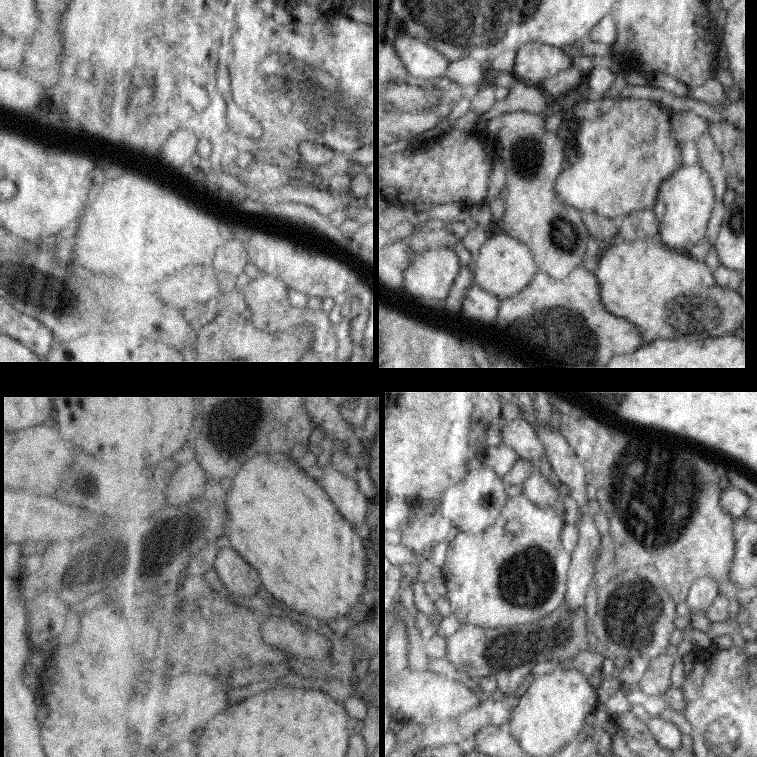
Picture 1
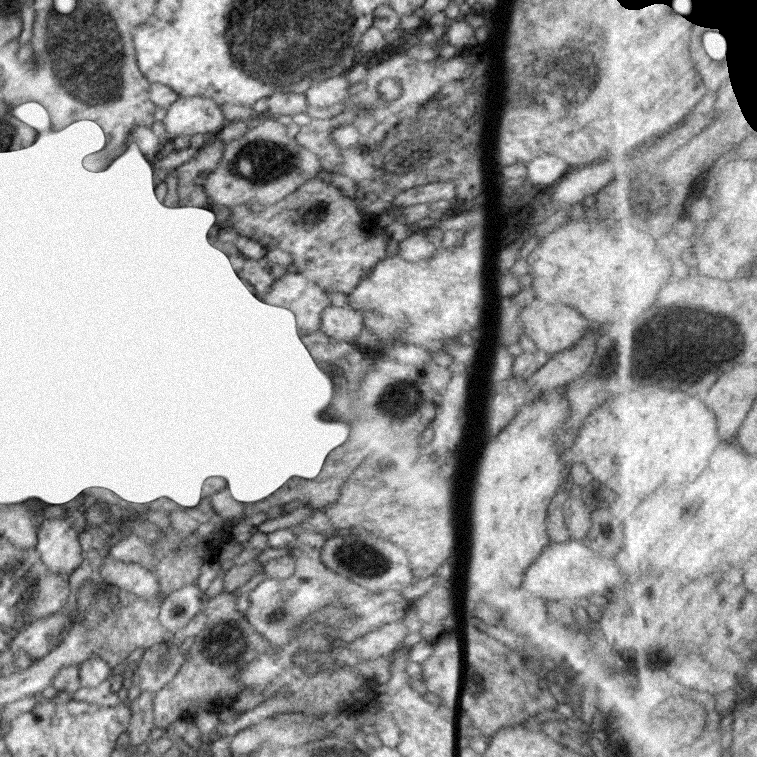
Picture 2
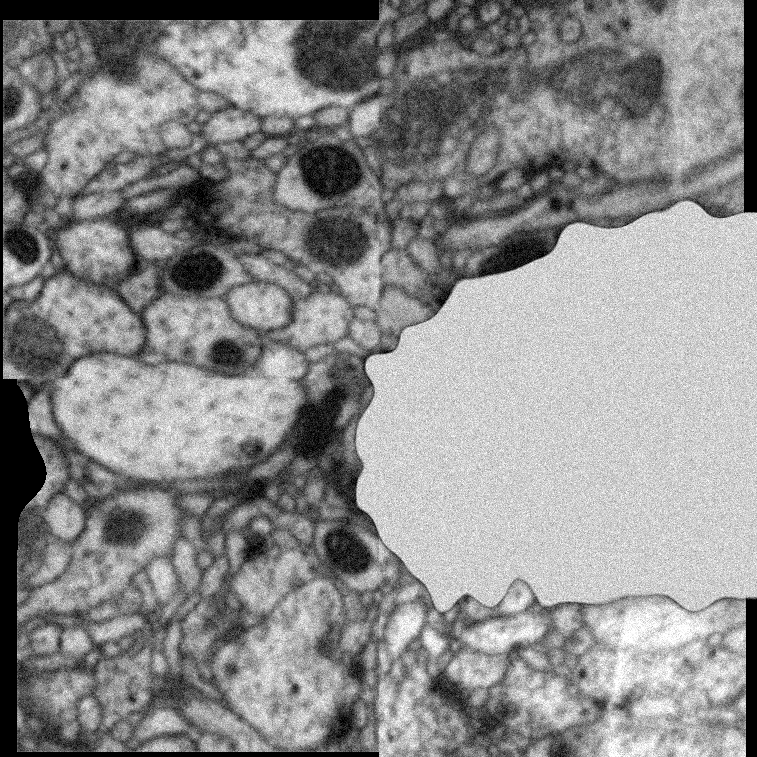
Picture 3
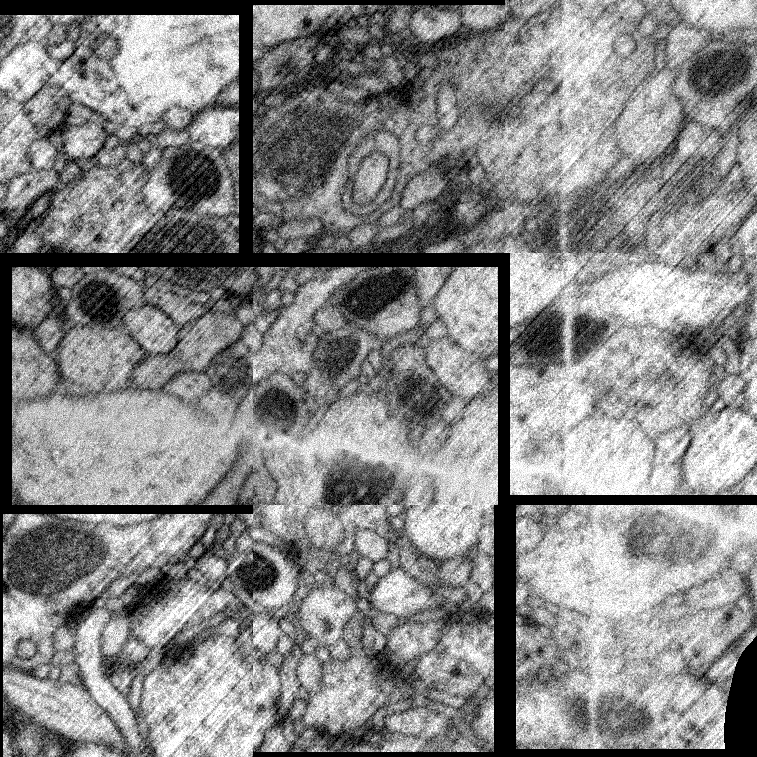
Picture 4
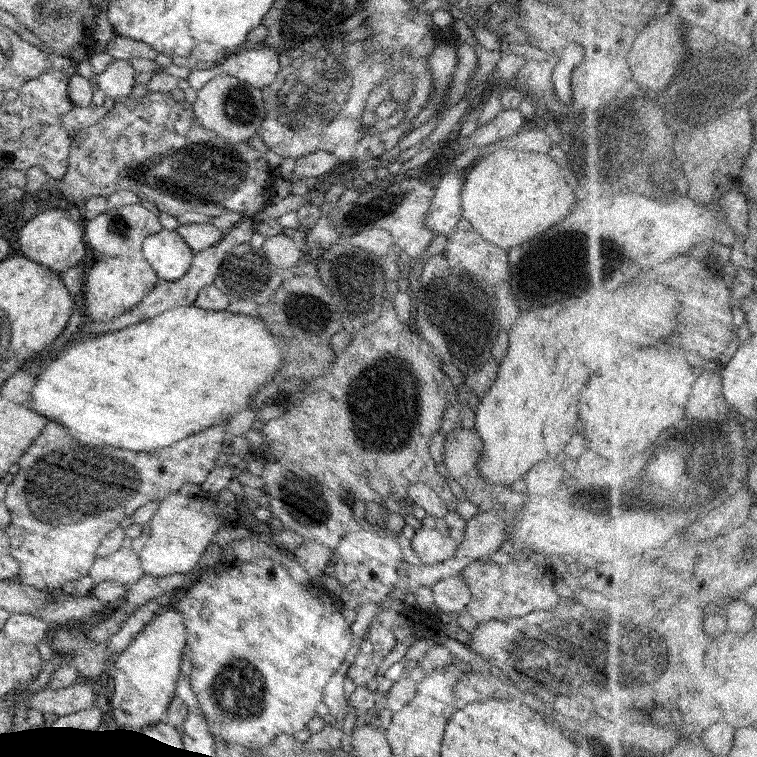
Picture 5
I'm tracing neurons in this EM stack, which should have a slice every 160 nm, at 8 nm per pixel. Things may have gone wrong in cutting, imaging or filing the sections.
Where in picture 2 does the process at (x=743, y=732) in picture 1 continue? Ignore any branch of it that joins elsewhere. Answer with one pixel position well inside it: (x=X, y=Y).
(x=88, y=736)

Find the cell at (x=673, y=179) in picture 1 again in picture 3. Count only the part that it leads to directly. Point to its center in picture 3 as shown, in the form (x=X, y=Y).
(x=95, y=249)

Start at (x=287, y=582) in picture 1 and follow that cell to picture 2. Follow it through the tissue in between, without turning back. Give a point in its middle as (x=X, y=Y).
(x=494, y=521)

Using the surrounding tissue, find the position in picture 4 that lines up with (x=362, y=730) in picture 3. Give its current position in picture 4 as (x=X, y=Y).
(x=283, y=733)

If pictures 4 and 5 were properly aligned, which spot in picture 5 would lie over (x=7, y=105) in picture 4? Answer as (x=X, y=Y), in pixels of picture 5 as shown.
(x=40, y=40)

